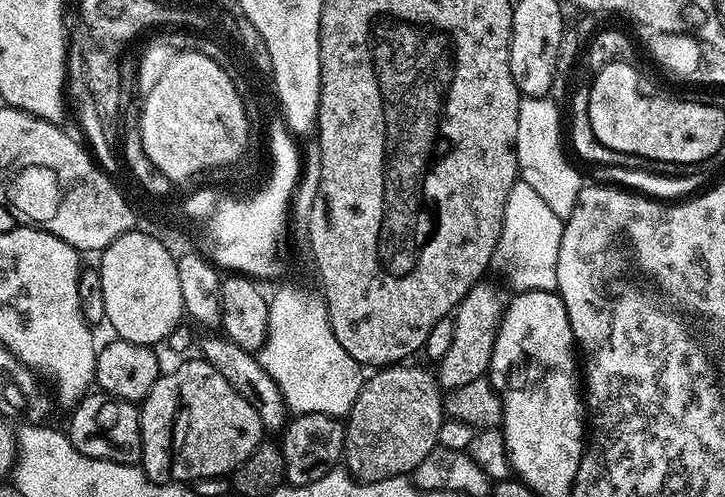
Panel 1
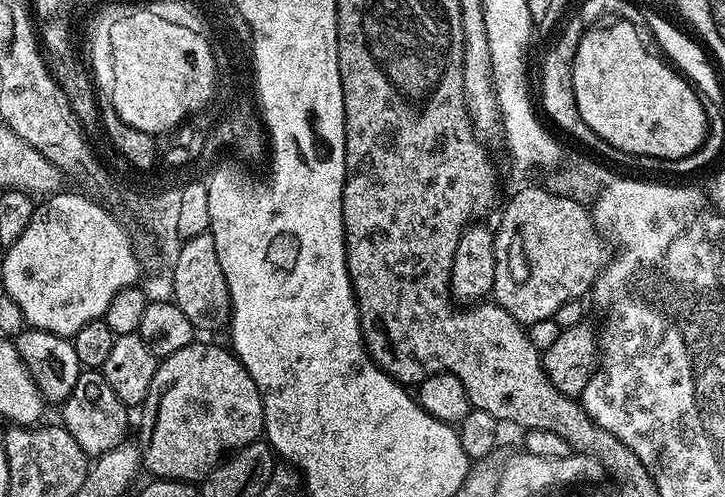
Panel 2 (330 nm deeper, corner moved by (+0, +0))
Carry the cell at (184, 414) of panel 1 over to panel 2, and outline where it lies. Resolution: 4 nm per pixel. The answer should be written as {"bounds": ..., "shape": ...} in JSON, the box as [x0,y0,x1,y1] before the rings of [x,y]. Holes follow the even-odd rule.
{"bounds":[140,342,264,481],"shape":[[[209,342],[200,343],[182,346],[178,354],[163,357],[157,363],[150,394],[144,399],[144,417],[140,420],[140,428],[148,435],[148,445],[144,444],[142,448],[143,467],[148,472],[152,471],[153,477],[203,481],[225,459],[226,454],[257,443],[264,432],[264,407],[254,378],[250,378],[238,357],[229,349],[219,349]]]}

